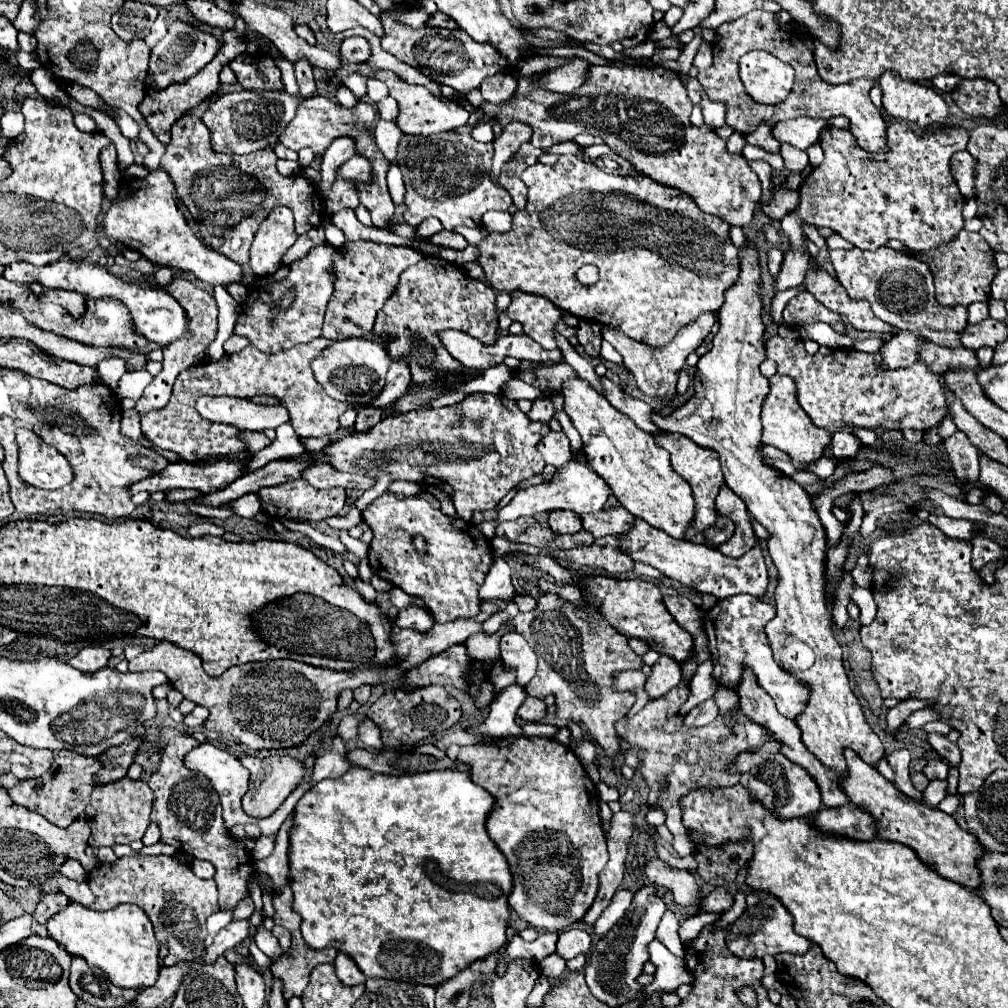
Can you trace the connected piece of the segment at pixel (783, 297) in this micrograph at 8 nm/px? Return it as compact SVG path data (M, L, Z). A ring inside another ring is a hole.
M802 283L800 286L796 288L785 290L775 294L770 308L772 319L778 324L781 324L783 322L782 312L785 306L787 305L787 302L789 302L791 298L795 297L799 292L805 290L806 286L804 283Z

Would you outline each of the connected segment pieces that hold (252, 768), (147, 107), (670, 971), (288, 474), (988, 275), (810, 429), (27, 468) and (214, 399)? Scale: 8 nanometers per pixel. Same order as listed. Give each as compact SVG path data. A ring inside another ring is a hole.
M273 754L269 758L245 756L245 758L241 758L241 764L251 772L249 792L243 796L243 810L251 818L271 816L283 804L283 800L295 790L295 786L301 782L301 778L305 774L303 762L299 762L295 758L289 758L289 756L279 756L279 754Z
M213 58L201 72L197 72L197 76L193 76L185 84L173 84L165 90L149 90L145 94L145 100L141 100L141 104L139 104L139 112L143 114L145 122L153 130L153 134L163 144L169 144L169 138L171 138L169 130L171 130L175 120L179 120L187 110L199 106L203 100L207 100L209 96L213 96L219 90L219 72L221 72L221 60Z
M653 940L649 944L649 954L651 954L651 962L657 966L655 972L655 980L651 986L645 988L645 992L653 994L655 990L663 990L663 992L675 992L681 984L693 984L693 976L687 972L685 962L679 960L677 956L673 956L659 940Z
M273 460L273 462L265 464L263 468L241 476L241 480L235 480L227 488L203 496L201 502L217 508L231 500L237 500L239 496L243 496L247 492L257 492L263 486L279 486L285 482L293 482L293 480L301 478L301 472L305 472L305 468L309 464L311 464L311 460Z
M961 230L957 234L957 240L949 240L949 244L943 244L941 248L933 248L929 252L919 252L915 254L915 258L929 264L935 276L939 304L969 306L973 300L989 300L991 280L997 272L997 264L993 260L993 248L983 240L981 234Z
M775 374L769 378L769 382L771 382L771 390L763 402L763 412L761 412L761 424L763 424L761 442L783 450L791 458L791 464L797 470L805 470L809 464L813 464L823 456L825 448L831 442L831 434L827 430L817 428L809 420L805 410L797 404L797 388L789 376Z
M19 430L19 476L45 490L57 490L73 480L71 464L31 430Z
M203 396L197 400L197 412L211 422L235 424L239 430L263 432L289 422L285 406L263 406L249 398L227 398L227 396Z

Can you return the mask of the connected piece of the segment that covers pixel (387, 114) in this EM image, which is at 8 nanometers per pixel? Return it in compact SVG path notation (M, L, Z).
M385 96L385 100L377 102L377 112L383 120L395 120L397 118L397 102L393 102L391 96Z

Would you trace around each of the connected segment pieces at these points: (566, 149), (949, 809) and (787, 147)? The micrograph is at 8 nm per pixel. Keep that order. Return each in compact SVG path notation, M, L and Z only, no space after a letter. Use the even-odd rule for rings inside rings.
M561 142L561 144L553 146L553 148L549 148L547 152L549 152L549 154L557 154L557 156L561 156L561 154L575 154L575 156L579 156L579 158L585 158L585 156L581 154L579 148L581 148L579 144L573 144L573 142Z
M957 795L946 796L938 805L938 809L941 811L953 815L960 805L960 801Z
M781 144L779 154L783 156L787 170L793 172L793 174L801 174L807 168L807 164L809 164L807 152L803 152L803 150L799 150L799 148L791 146L791 144Z

